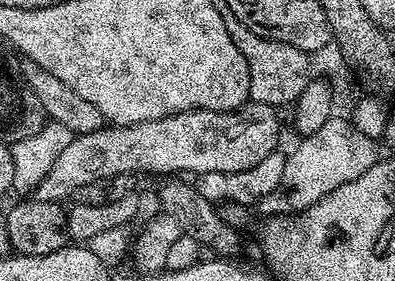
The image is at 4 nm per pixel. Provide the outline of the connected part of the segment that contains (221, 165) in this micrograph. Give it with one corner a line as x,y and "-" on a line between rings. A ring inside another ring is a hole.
257,105
250,109
238,109
236,111
180,111
178,115
168,115
162,119
152,119
146,123
126,123
124,125
106,125
100,131
95,133
87,133
86,135
74,135
73,140
59,157
55,158
55,163
51,165
51,169
47,170
46,176
37,184
35,188
35,198
39,201
47,201
48,203
61,203
65,198
72,196
83,185
94,183
100,179
110,179
113,175
128,175
130,173
138,173
137,171
155,171
163,177
172,176
174,173
185,173
181,171
193,171
197,175
203,173
211,173
218,171
219,173
235,173
236,171
246,171
251,169
251,165
256,163
264,163
270,157
269,154
277,147
277,115
278,112
274,108
264,105

